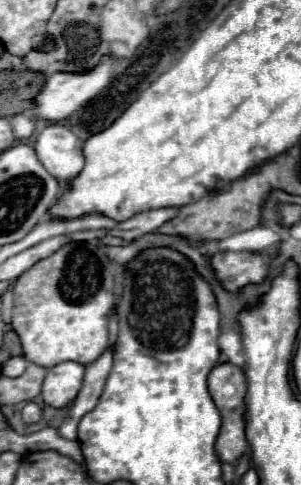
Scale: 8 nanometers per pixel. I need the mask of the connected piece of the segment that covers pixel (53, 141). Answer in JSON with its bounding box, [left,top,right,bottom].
[34,124,84,184]

